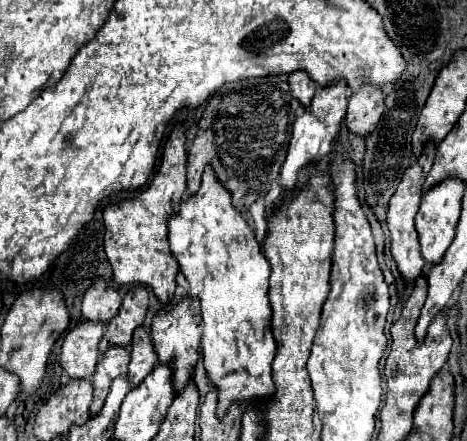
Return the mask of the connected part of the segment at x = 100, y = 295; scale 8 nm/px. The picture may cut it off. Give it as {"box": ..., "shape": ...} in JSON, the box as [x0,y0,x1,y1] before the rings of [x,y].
{"box":[82,280,120,322],"shape":[[[96,280],[82,300],[82,316],[90,322],[110,322],[120,310],[120,294],[106,280]]]}

